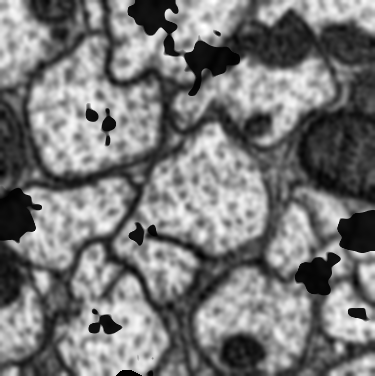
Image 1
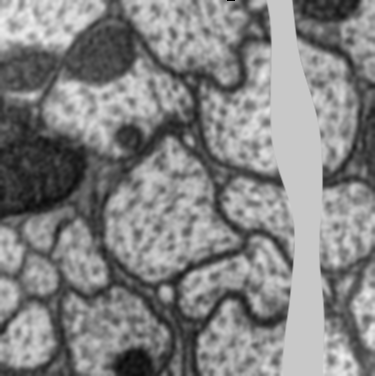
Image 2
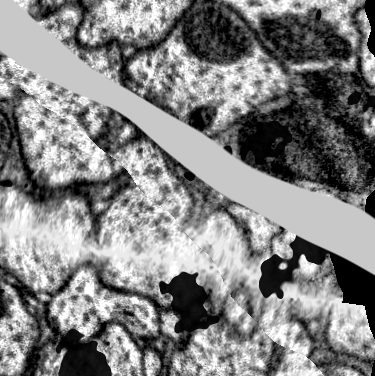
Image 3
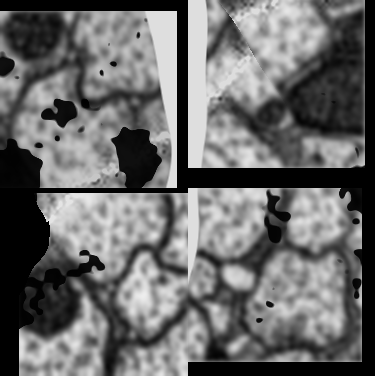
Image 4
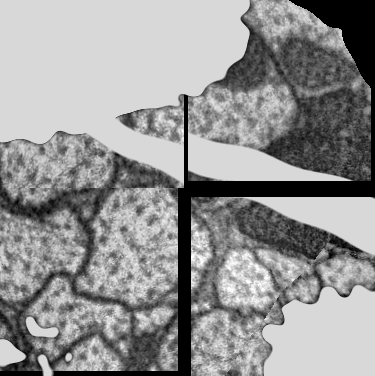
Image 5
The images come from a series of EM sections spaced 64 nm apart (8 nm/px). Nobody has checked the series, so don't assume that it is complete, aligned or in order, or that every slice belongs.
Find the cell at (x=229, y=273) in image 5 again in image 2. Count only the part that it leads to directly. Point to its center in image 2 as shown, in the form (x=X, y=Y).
(x=77, y=257)

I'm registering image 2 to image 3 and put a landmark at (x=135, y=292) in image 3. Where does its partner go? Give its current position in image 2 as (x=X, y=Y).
(x=203, y=266)

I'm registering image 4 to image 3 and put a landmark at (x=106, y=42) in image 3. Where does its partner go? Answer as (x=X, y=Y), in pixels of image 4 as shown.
(x=113, y=90)

